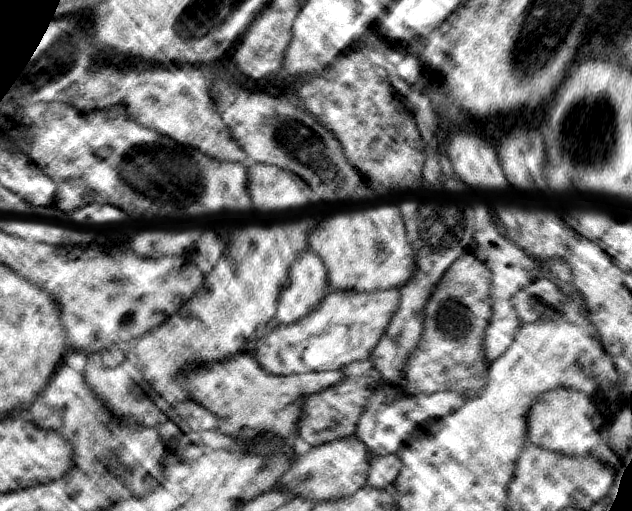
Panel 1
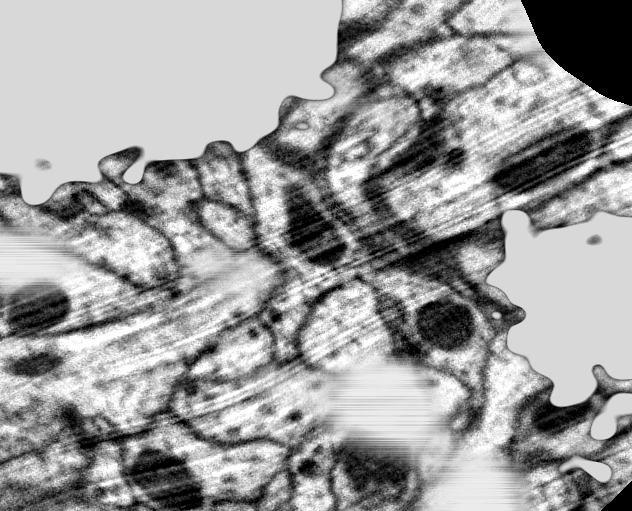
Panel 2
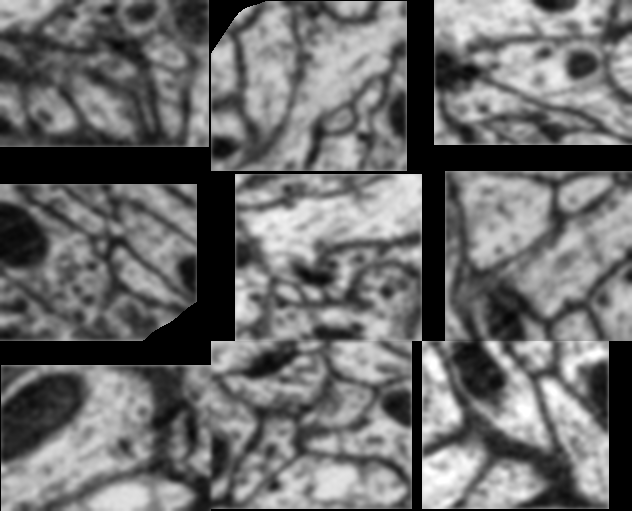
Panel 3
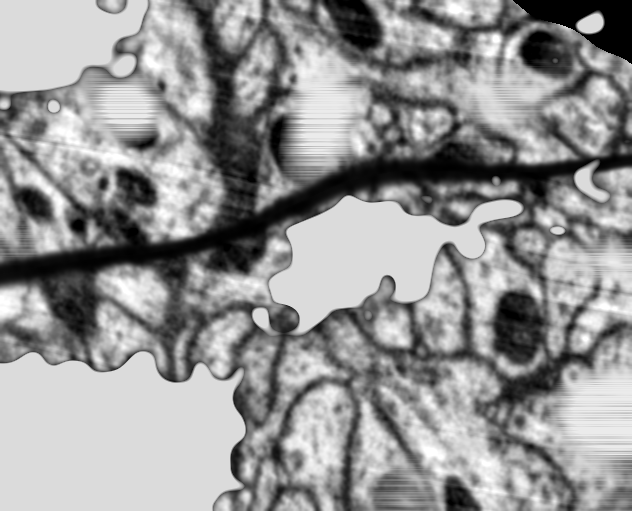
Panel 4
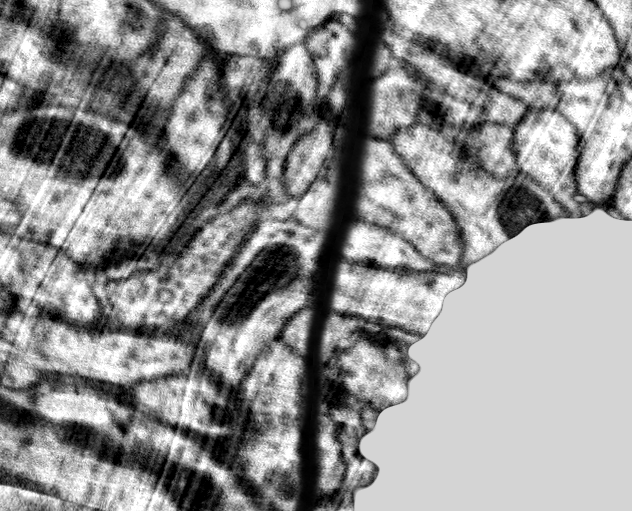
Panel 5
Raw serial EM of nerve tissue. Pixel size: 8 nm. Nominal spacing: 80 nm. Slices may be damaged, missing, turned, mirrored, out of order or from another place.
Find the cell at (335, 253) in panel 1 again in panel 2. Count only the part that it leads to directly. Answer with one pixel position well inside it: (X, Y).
(345, 328)

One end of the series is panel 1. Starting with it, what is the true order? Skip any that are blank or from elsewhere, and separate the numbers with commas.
1, 3, 5, 2, 4

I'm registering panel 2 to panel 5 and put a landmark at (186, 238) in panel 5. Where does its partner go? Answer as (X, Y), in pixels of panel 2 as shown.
(395, 202)

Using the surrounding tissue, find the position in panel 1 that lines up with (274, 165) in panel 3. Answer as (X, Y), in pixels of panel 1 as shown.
(568, 255)

